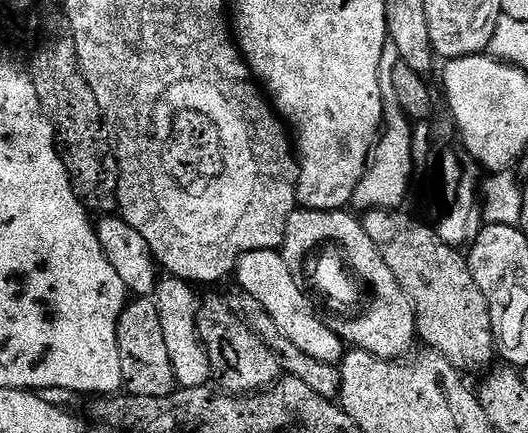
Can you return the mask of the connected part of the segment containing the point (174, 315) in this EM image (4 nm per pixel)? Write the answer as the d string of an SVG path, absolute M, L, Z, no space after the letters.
M173 275L160 279L159 287L153 293L157 314L161 314L161 330L165 334L165 343L169 349L169 362L173 362L175 383L179 388L205 388L212 383L211 363L203 341L197 330L197 314L201 296L186 280L179 280Z

